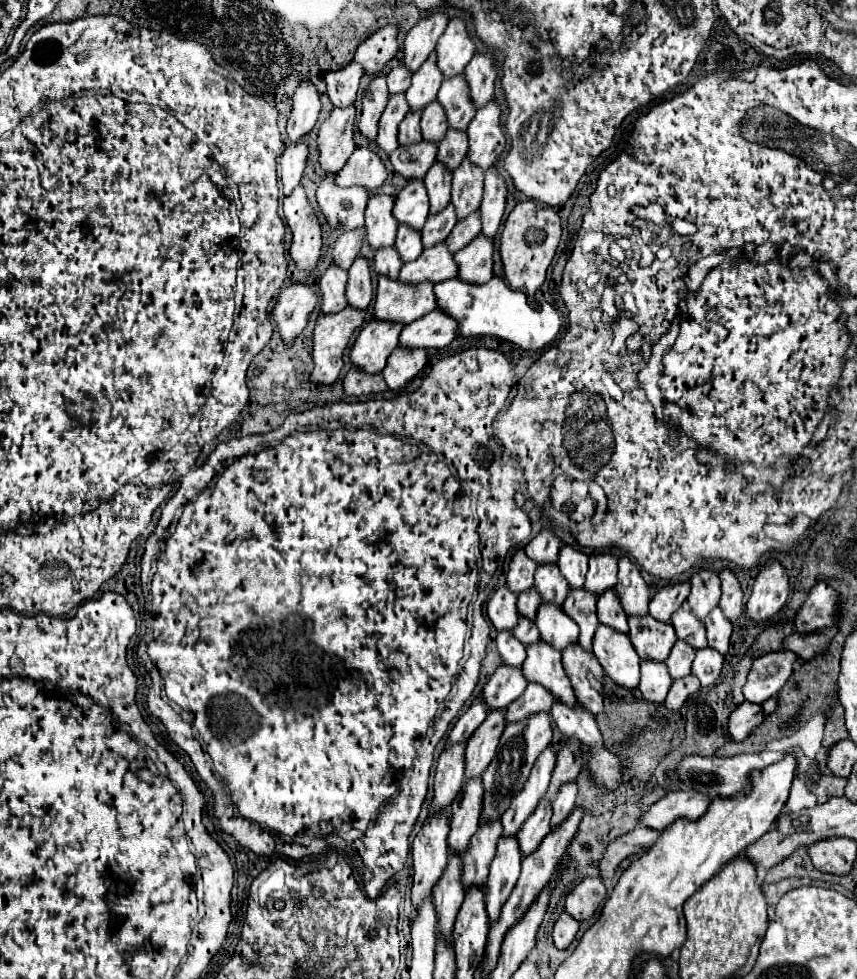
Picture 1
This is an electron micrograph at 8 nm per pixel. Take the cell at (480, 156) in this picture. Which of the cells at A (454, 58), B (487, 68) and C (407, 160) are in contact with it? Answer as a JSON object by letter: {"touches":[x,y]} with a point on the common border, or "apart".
{"A":"apart","B":{"touches":[484,104]},"C":"apart"}

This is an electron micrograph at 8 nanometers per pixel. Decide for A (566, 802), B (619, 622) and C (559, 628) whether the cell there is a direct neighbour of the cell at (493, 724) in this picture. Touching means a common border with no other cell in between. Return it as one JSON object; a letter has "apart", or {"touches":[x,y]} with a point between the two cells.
{"A":"apart","B":"apart","C":"apart"}

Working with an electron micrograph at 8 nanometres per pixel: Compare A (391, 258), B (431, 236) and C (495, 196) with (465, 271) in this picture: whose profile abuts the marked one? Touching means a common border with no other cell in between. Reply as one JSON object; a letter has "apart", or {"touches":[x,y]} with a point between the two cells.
{"A":"apart","B":"apart","C":{"touches":[486,235]}}

